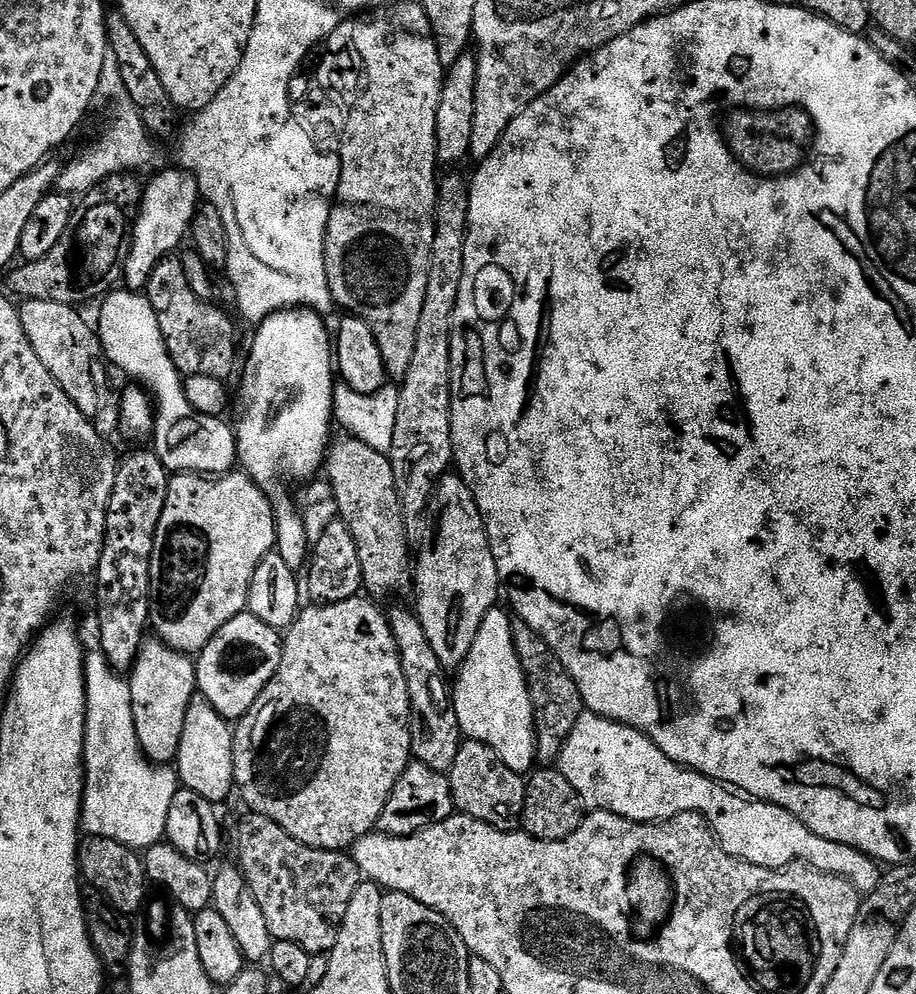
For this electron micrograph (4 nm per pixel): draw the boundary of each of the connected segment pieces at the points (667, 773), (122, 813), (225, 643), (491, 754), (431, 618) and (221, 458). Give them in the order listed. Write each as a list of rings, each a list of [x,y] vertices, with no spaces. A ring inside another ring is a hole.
[[[581,712],[570,738],[564,743],[558,770],[589,809],[613,812],[638,824],[669,820],[683,812],[697,812],[712,827],[723,852],[754,866],[786,868],[799,862],[826,874],[842,876],[866,894],[880,885],[881,865],[862,854],[862,850],[814,834],[798,822],[794,814],[782,810],[782,806],[737,794],[731,787],[701,772],[675,764],[643,732],[619,724],[617,720],[607,720],[595,712]],[[722,804],[726,814],[720,812]]]
[[[96,650],[86,662],[88,713],[84,739],[84,814],[82,828],[89,837],[101,836],[122,842],[127,848],[145,850],[165,839],[166,814],[178,790],[178,776],[167,767],[154,767],[140,749],[136,720],[132,717],[132,689],[129,683],[108,667],[104,653]]]
[[[248,610],[239,612],[195,657],[199,695],[229,722],[247,717],[257,707],[265,686],[276,676],[283,649],[282,636],[277,629],[260,621]]]
[[[465,739],[458,750],[458,758],[454,758],[454,766],[446,775],[452,791],[452,803],[463,815],[495,828],[516,830],[521,827],[525,777],[507,768],[493,748],[477,740]]]
[[[445,474],[436,481],[436,489],[432,491],[430,501],[430,516],[433,516],[432,533],[420,548],[420,557],[417,555],[414,560],[415,615],[441,668],[456,670],[467,660],[474,646],[474,638],[482,626],[482,618],[486,618],[490,609],[497,607],[499,600],[496,599],[502,596],[502,581],[494,562],[494,554],[490,550],[484,519],[474,502],[474,494],[460,475]]]
[[[189,414],[181,420],[172,420],[172,429],[164,441],[154,448],[164,467],[172,474],[199,474],[205,478],[219,478],[237,467],[236,434],[231,423],[218,416]]]

